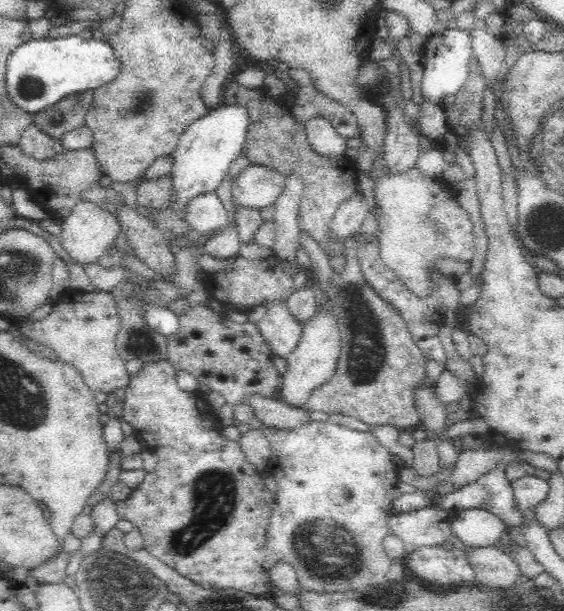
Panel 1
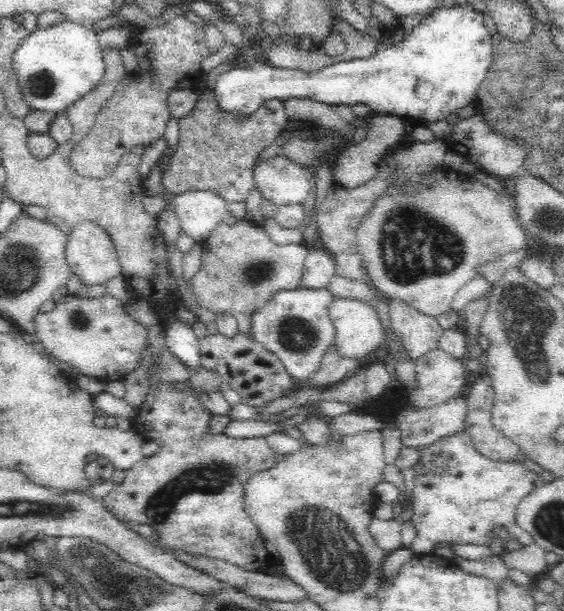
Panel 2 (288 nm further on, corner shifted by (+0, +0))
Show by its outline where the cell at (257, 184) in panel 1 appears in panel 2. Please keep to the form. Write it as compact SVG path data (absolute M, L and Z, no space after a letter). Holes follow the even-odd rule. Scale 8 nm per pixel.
M286 156L262 160L254 166L254 188L272 204L304 204L310 194L310 170Z

